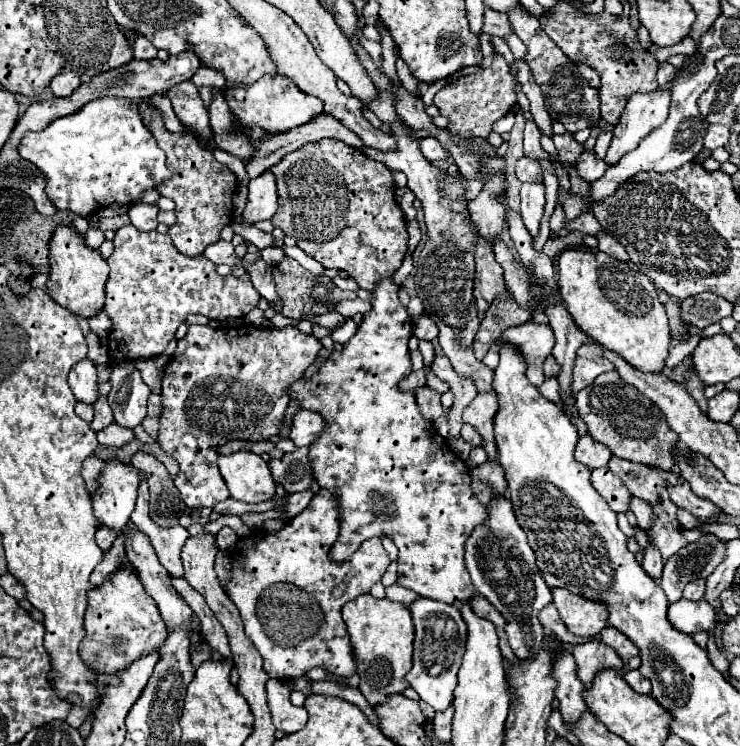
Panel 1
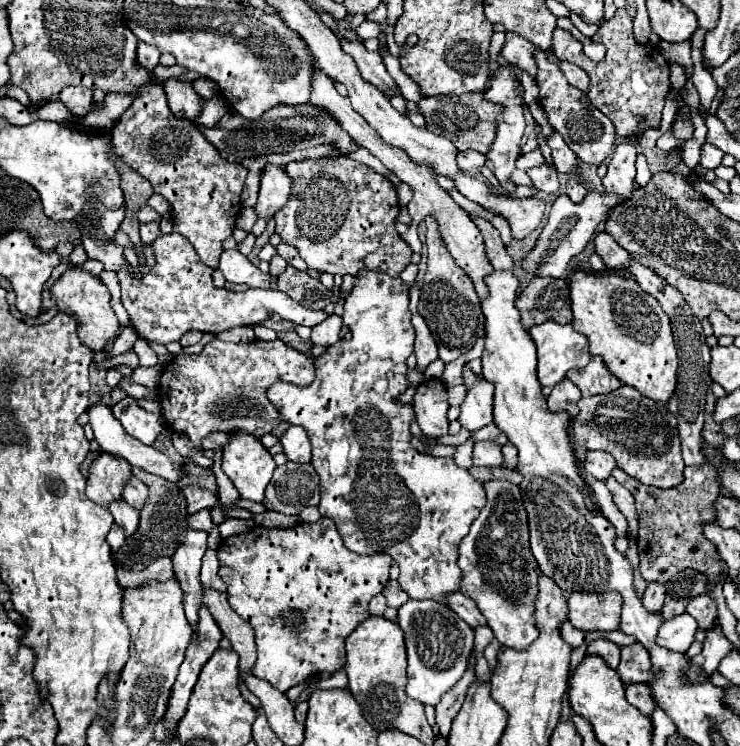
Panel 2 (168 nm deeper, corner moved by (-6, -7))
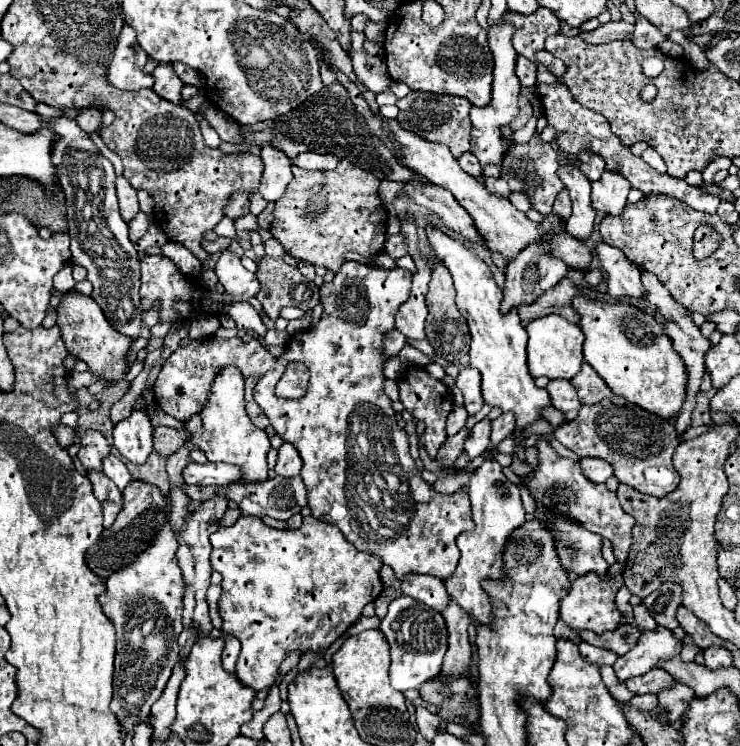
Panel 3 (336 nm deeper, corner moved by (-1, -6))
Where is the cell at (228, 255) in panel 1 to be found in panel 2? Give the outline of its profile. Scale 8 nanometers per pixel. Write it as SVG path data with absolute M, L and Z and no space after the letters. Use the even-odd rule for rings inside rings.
M225 250L221 254L219 270L233 284L247 284L251 288L269 288L269 274L263 274L255 264L249 262L239 250Z

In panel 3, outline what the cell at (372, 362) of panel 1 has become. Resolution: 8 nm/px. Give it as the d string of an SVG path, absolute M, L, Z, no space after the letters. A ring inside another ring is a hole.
M346 261L340 273L320 287L320 301L324 305L320 323L310 331L290 337L286 353L278 357L276 367L256 383L254 399L276 433L298 449L304 463L300 475L308 489L308 507L314 519L336 525L356 549L378 555L394 569L398 581L410 573L434 575L444 581L454 573L460 557L456 537L462 531L474 529L470 497L466 497L464 487L452 495L438 493L434 485L422 479L408 453L408 435L398 429L396 411L384 393L384 363L388 361L384 355L384 337L396 329L394 313L398 313L398 305L410 295L410 281L412 273L400 267L390 271L358 261ZM290 361L300 361L310 371L310 385L302 399L282 399L274 395L274 381L282 377L286 363Z

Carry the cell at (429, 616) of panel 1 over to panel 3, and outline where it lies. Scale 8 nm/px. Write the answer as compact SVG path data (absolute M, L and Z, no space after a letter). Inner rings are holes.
M402 595L390 603L388 613L380 623L380 631L390 643L390 685L396 691L404 693L408 689L420 689L426 681L432 681L440 675L442 659L448 649L448 633L446 621L436 609L430 609L426 603Z

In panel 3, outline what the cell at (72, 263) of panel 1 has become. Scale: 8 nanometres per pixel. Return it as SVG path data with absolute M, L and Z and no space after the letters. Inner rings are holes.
M70 291L64 293L58 305L58 327L62 329L62 339L66 343L66 349L70 351L70 355L82 359L88 363L92 373L98 373L102 379L108 381L118 381L124 377L126 363L124 363L124 355L128 353L132 339L130 337L122 337L122 333L118 333L110 321L106 321L106 315L102 313L102 309L98 309L98 303L88 297L82 295L78 291Z

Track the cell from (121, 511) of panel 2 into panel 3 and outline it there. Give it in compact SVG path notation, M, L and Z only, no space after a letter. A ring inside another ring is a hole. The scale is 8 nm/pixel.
M90 471L88 473L88 479L92 481L94 497L98 497L100 503L116 503L116 505L122 505L122 491L104 473Z

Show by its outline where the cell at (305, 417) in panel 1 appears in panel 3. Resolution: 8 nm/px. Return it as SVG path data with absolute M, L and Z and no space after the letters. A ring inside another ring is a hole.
M284 441L282 447L278 449L278 459L274 467L276 473L282 477L294 477L294 475L300 475L300 467L302 467L302 461L298 457L298 449L294 449L294 445Z

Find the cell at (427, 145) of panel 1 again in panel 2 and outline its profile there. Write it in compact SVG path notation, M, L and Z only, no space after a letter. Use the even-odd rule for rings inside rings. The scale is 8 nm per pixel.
M465 150L465 152L459 152L459 168L461 170L475 170L475 168L481 168L485 164L485 156L481 152L475 152L475 150Z

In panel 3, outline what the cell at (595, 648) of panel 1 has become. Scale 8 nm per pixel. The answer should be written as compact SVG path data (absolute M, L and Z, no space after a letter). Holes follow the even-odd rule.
M586 641L580 643L580 653L582 653L590 663L594 663L594 665L598 665L598 667L602 667L602 665L614 665L614 661L618 659L616 653L610 653L608 649L598 649L598 647L594 647L594 645L586 643Z

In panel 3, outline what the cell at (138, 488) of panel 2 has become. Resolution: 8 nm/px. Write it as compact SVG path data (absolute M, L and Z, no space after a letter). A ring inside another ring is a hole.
M108 455L108 457L104 459L104 467L102 467L102 471L104 471L106 477L110 477L110 479L116 483L116 487L118 487L120 491L132 481L132 475L128 473L124 461L118 459L116 455Z

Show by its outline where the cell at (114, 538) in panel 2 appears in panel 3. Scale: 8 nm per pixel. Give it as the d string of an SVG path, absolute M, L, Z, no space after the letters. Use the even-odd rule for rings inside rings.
M104 503L102 507L104 507L104 529L108 529L114 523L116 515L120 513L120 507L114 503Z

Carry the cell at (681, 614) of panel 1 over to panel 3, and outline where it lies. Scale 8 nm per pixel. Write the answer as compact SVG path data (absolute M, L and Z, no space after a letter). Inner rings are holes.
M656 627L654 631L642 631L640 641L626 655L618 657L614 663L614 671L620 681L626 681L636 675L644 675L646 671L658 667L680 655L682 641L670 629Z

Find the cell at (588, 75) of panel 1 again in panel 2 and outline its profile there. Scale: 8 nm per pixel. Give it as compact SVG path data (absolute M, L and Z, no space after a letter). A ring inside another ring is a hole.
M559 62L559 70L563 72L563 76L567 78L567 82L583 92L587 92L587 86L589 86L589 78L587 78L587 72L583 72L579 66L575 64L569 64L569 62Z

